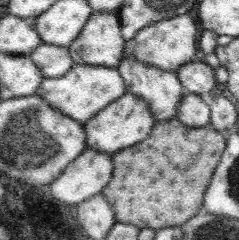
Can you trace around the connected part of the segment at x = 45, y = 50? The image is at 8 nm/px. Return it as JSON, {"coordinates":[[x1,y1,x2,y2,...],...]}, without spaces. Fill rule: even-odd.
{"coordinates":[[42,42,32,51,29,57,40,68,44,78,60,78,70,71,75,63,70,52,68,52,68,47]]}

